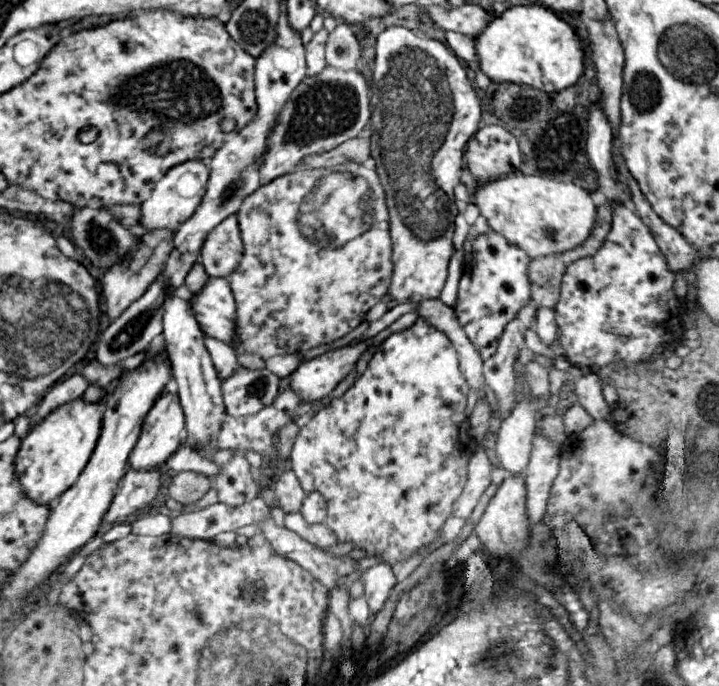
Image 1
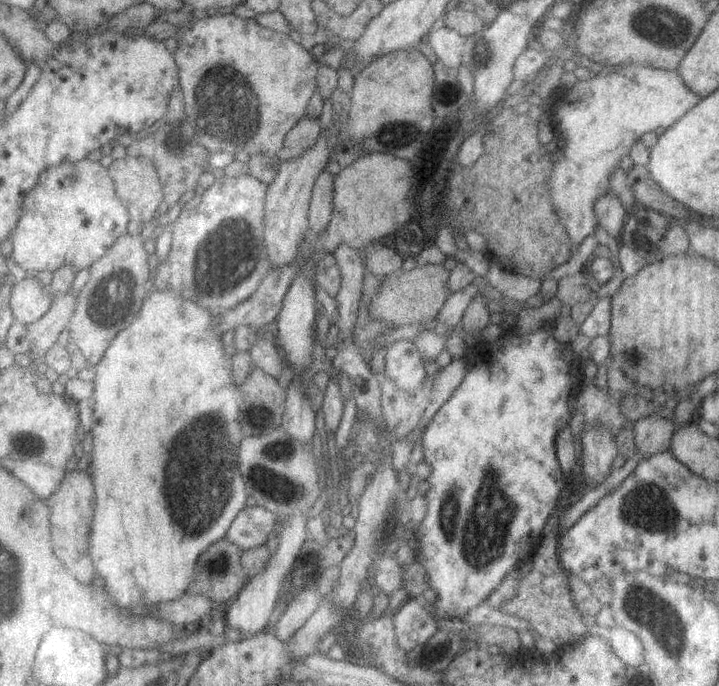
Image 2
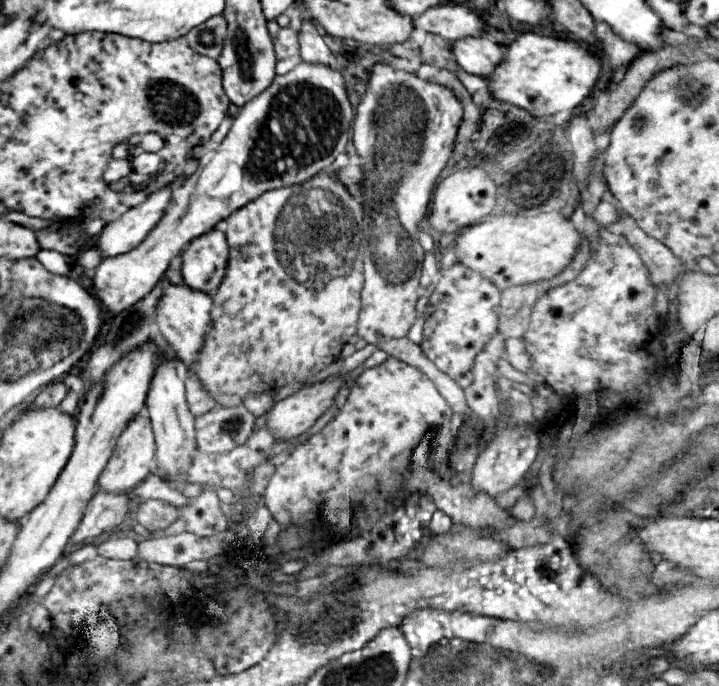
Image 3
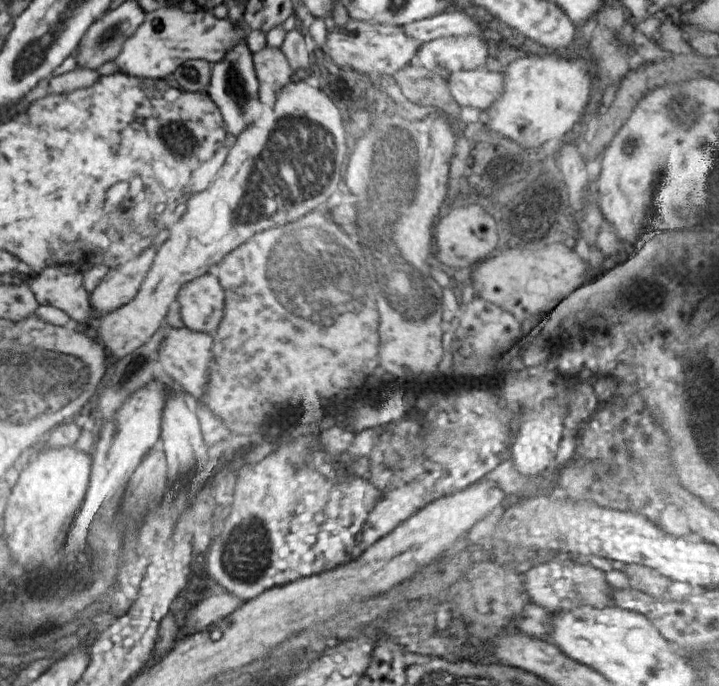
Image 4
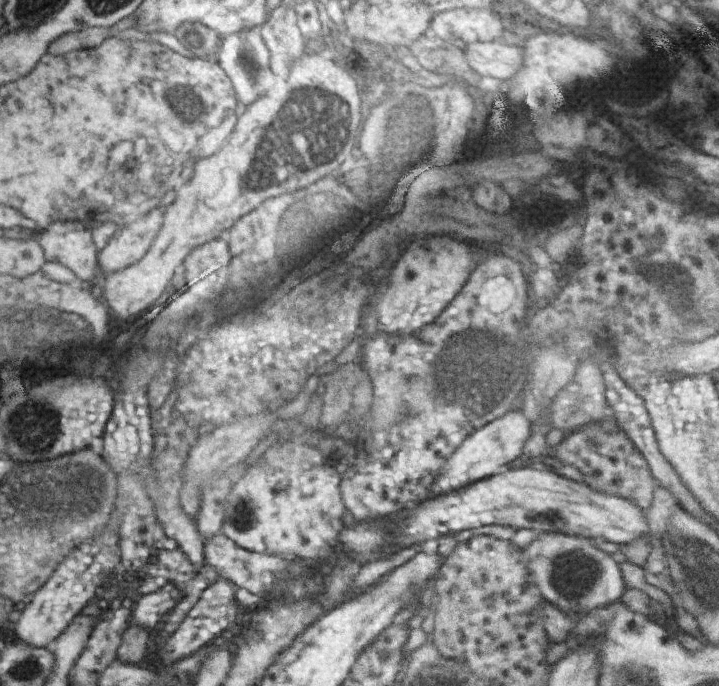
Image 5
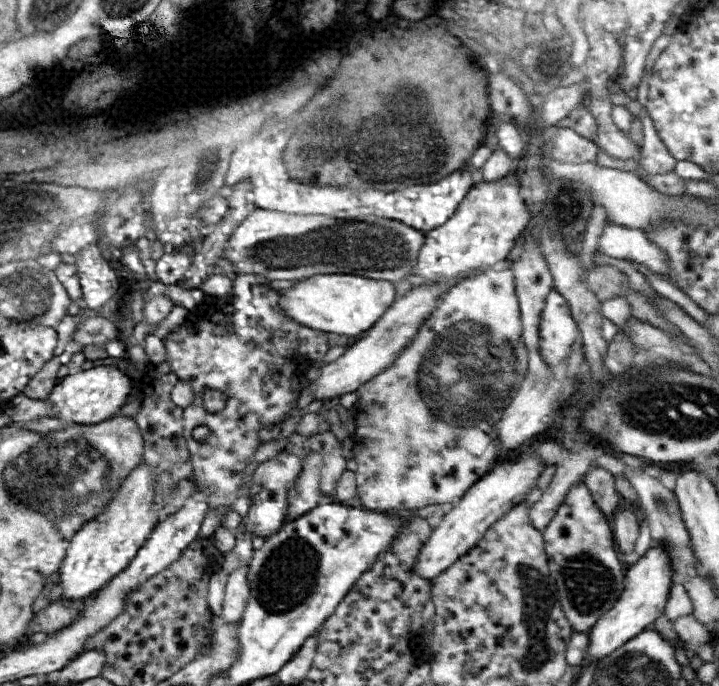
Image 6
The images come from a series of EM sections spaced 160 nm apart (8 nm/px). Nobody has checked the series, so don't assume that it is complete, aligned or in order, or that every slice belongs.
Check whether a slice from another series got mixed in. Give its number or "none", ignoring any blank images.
2

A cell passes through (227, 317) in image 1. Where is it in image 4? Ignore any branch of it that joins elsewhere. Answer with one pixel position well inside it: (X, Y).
(184, 356)

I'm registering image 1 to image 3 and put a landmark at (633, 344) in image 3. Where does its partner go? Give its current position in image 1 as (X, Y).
(653, 324)

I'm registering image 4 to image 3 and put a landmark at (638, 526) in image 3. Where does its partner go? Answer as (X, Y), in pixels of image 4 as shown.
(649, 542)

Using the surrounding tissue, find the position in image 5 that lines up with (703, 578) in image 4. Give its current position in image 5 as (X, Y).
(693, 561)

